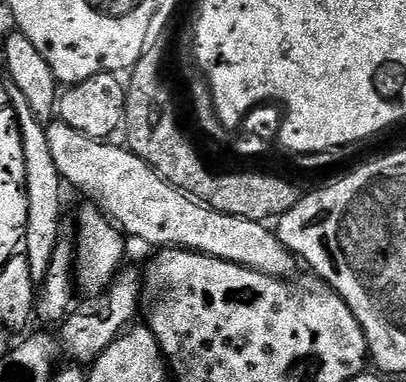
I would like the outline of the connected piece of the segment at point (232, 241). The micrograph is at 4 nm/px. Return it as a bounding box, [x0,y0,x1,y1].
[47,119,298,279]

